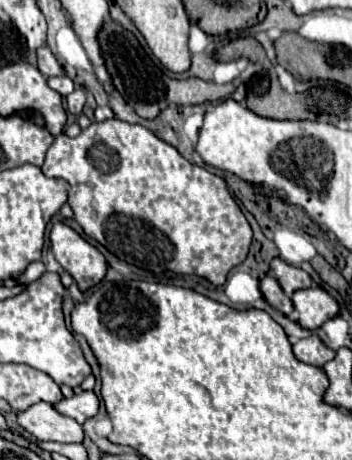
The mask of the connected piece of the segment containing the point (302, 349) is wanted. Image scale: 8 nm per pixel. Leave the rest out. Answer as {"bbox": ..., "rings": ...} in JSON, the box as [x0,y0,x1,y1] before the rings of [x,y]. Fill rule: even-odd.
{"bbox":[293,334,335,366],"rings":[[[311,334],[309,338],[303,338],[293,344],[293,354],[297,360],[313,366],[325,366],[329,360],[333,360],[335,350],[327,348],[317,334]]]}

